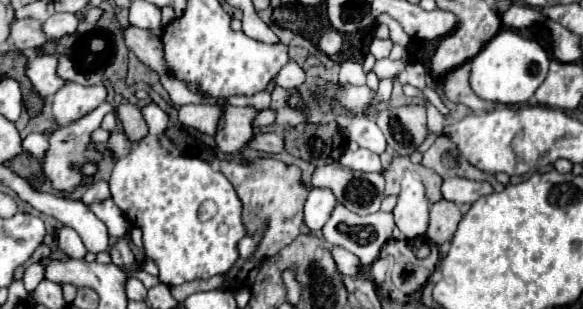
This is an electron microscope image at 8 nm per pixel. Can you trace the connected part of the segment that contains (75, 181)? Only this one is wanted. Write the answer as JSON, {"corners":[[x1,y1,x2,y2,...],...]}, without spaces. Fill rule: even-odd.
{"corners":[[102,103,96,111,80,117,78,121,70,123,68,127,58,127,58,129,48,137,50,149,48,149,46,157,44,157,44,173,46,173,46,177,52,181,54,189,58,189,58,191,74,191,74,189,82,183,82,173,78,173,78,171,72,169,70,165,72,165,72,163,78,163,78,165,80,165,80,163,86,163,86,161,92,163,92,161,98,161,98,159,100,159,100,153,98,153,98,151,90,151,90,149,86,149,86,147,90,145,90,133,100,127,100,123,102,123,102,119,104,119,106,113,114,113,114,107,112,107,110,103]]}

